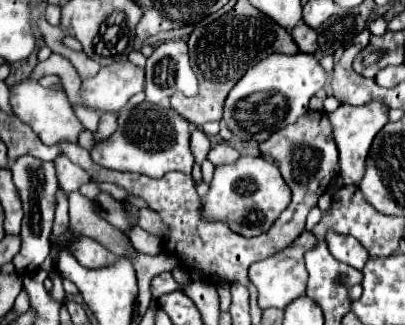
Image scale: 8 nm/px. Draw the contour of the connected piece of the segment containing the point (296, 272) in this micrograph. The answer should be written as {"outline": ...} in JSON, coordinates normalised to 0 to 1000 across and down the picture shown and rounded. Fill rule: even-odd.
{"outline":[[[753,711],[719,760],[709,760],[704,772],[674,785],[669,797],[649,797],[635,803],[615,822],[615,858],[620,871],[635,883],[640,895],[640,945],[644,951],[664,951],[664,945],[684,945],[684,951],[704,951],[709,932],[719,932],[723,920],[753,908],[753,877],[758,877],[758,828],[748,809],[748,785],[758,772],[768,772],[778,760],[778,723],[768,711]]]}

